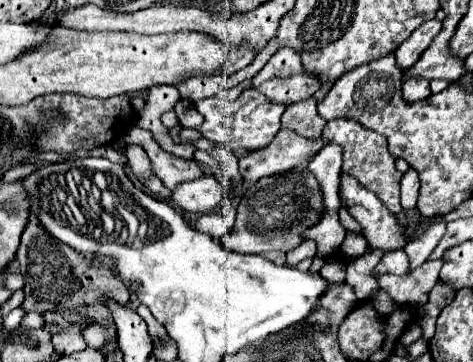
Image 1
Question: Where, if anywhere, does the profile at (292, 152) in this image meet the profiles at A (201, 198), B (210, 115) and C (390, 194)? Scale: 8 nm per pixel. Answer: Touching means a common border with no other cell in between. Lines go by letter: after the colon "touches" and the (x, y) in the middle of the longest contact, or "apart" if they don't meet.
A: apart
B: touches (269, 143)
C: touches (326, 138)

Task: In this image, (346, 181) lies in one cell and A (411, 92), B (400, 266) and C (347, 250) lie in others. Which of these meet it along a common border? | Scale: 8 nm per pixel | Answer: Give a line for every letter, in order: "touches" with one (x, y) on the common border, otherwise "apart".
A: apart
B: touches (395, 249)
C: touches (366, 240)

